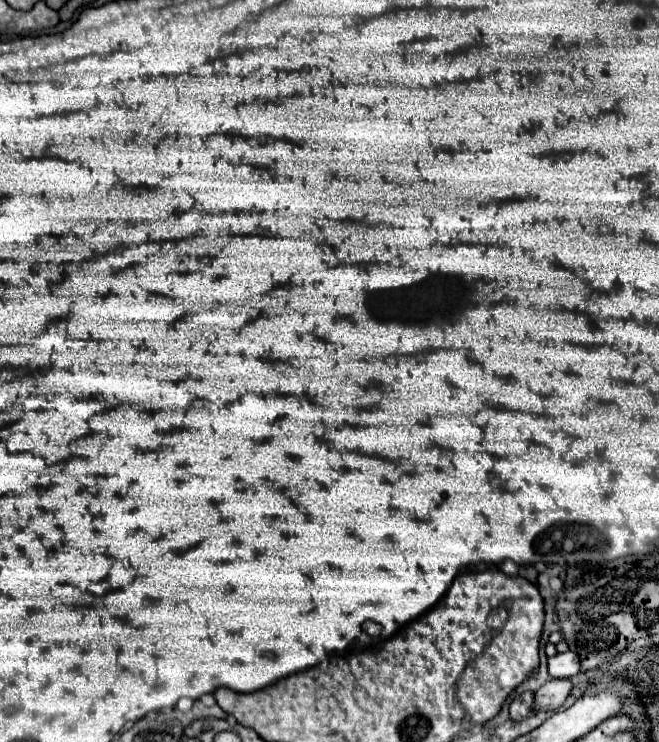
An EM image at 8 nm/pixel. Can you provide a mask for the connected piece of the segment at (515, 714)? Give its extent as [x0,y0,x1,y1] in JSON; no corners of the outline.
[509,691,533,721]

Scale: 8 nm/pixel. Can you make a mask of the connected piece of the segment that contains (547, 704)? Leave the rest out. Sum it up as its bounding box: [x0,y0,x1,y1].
[533,679,571,713]

